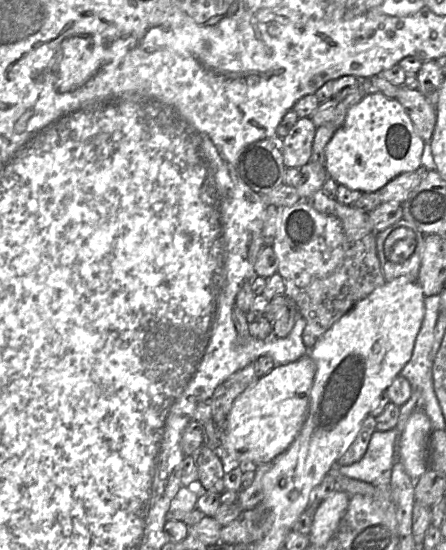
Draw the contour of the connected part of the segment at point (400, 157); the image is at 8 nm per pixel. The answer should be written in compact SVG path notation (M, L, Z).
M381 93L367 94L348 111L343 124L334 131L325 147L325 168L338 185L362 193L376 192L400 174L412 172L421 164L425 142L415 132L413 123L396 98Z

